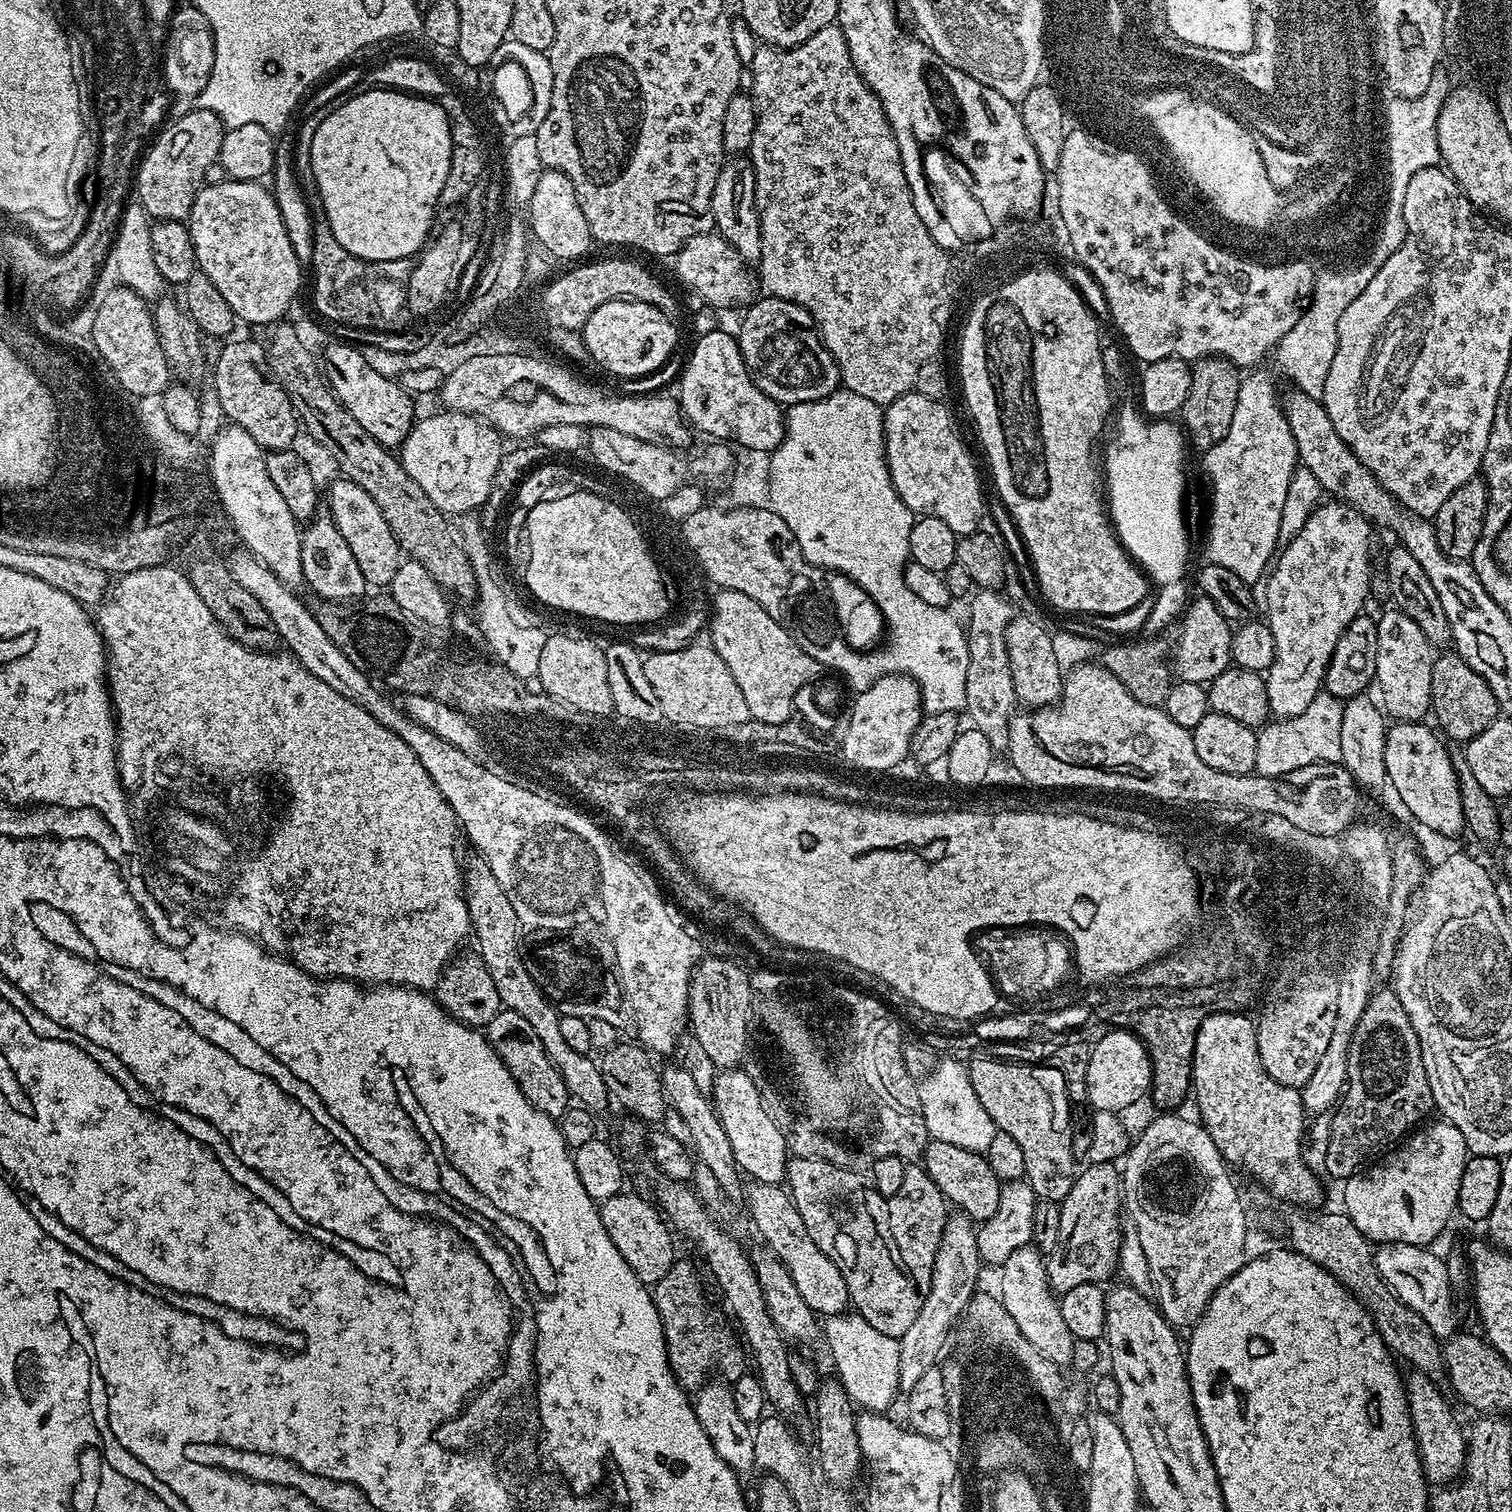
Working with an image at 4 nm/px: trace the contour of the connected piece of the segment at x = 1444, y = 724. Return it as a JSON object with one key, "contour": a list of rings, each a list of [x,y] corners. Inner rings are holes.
{"contour":[[[1455,650],[1441,652],[1444,653],[1441,656],[1439,653],[1432,662],[1430,712],[1433,717],[1436,715],[1441,728],[1439,731],[1449,741],[1452,739],[1454,740],[1452,742],[1467,742],[1478,734],[1482,734],[1482,730],[1486,730],[1486,726],[1490,726],[1490,722],[1494,722],[1501,715],[1498,698],[1482,678],[1482,674],[1476,674],[1474,670],[1470,670],[1470,666],[1466,666],[1464,659]]]}

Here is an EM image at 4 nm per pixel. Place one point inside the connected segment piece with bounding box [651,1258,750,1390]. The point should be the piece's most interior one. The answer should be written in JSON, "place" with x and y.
{"place":[697,1343]}

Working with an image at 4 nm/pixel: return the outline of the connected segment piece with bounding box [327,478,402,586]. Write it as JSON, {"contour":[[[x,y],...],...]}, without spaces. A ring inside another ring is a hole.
{"contour":[[[339,479],[333,482],[332,489],[328,492],[327,511],[338,526],[338,531],[342,533],[342,538],[346,538],[346,546],[350,546],[358,566],[362,566],[365,581],[369,585],[391,585],[402,559],[400,546],[390,526],[386,526],[386,518],[382,518],[378,502],[374,502],[374,498],[370,498],[370,494],[366,494],[366,490],[362,490],[362,486],[358,486],[352,480]]]}

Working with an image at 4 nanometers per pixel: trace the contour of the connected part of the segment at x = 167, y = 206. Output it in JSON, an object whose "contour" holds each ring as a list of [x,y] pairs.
{"contour":[[[193,107],[191,111],[185,116],[178,117],[173,124],[165,123],[155,133],[154,139],[147,145],[134,173],[135,199],[156,222],[162,220],[187,221],[190,210],[194,206],[194,198],[204,184],[202,174],[206,171],[206,166],[217,163],[220,158],[220,147],[226,131],[224,123],[220,121],[218,114],[205,108]]]}

